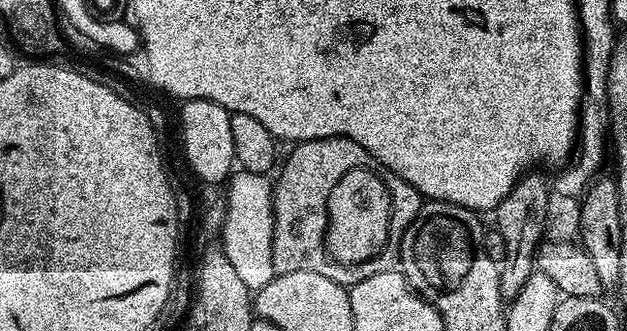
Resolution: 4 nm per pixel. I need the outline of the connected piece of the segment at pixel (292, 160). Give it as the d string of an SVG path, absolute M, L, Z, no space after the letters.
M318 138L302 140L279 165L280 177L275 177L272 189L274 210L274 242L272 261L276 273L294 270L314 270L332 276L334 264L325 248L328 228L327 199L347 171L363 168L369 163L368 152L350 138Z

